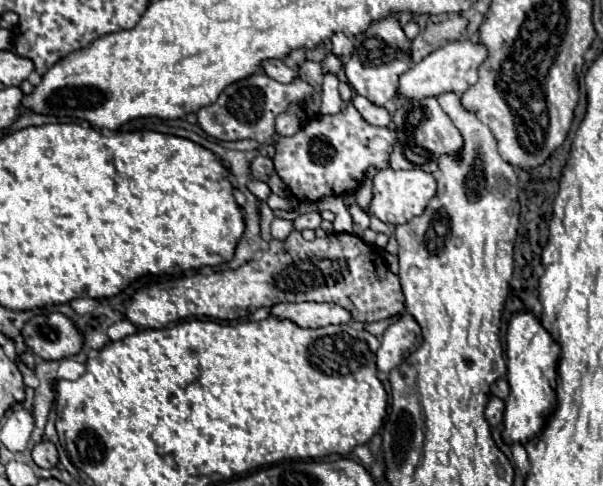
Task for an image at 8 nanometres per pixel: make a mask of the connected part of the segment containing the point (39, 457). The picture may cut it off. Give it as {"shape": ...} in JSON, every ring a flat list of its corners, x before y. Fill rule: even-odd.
{"shape":[[43,440,33,448,33,460,39,468,53,468,57,466,59,458,57,458,57,448,53,442]]}

